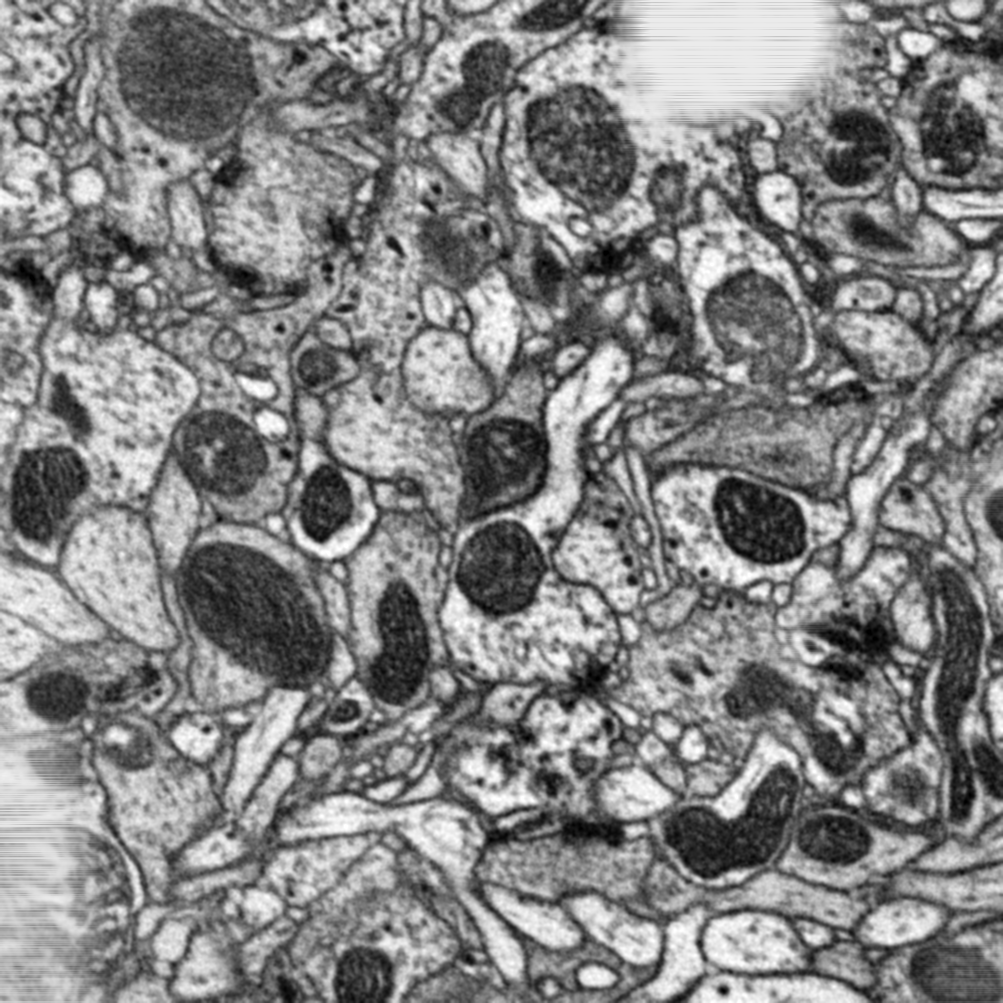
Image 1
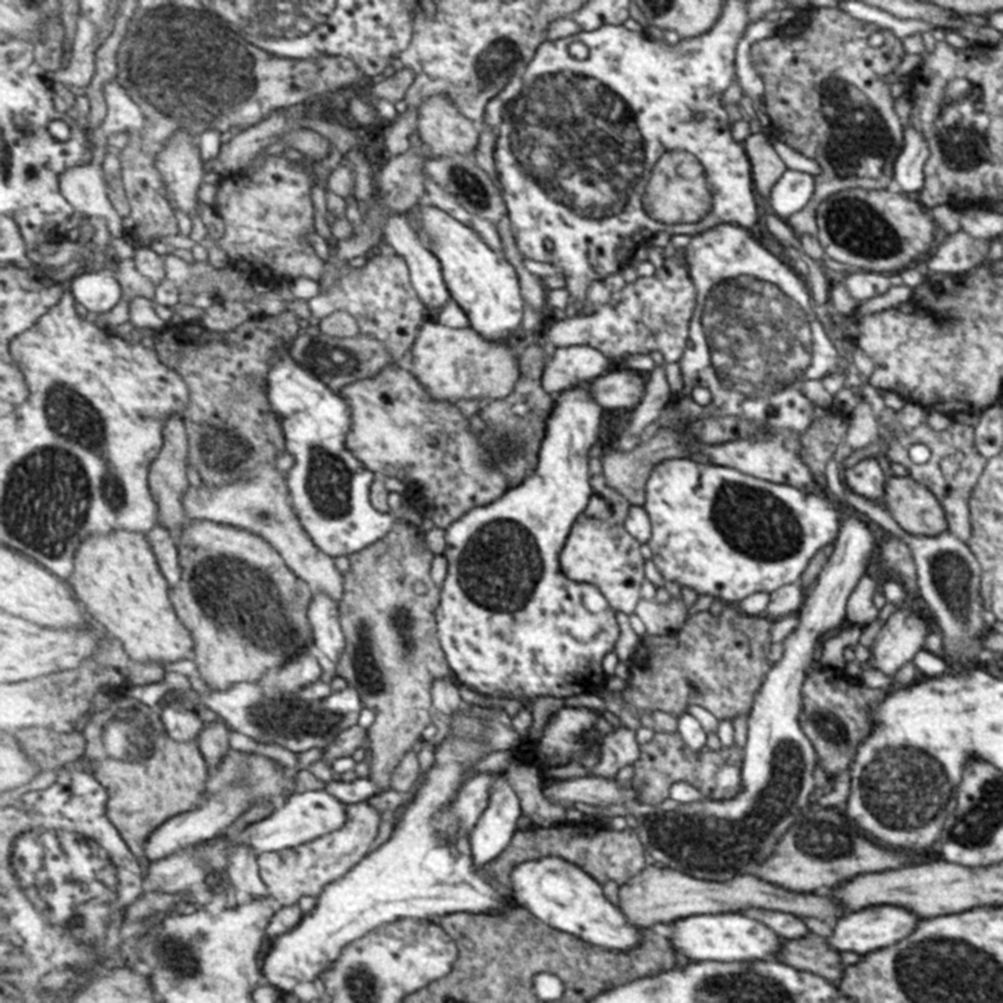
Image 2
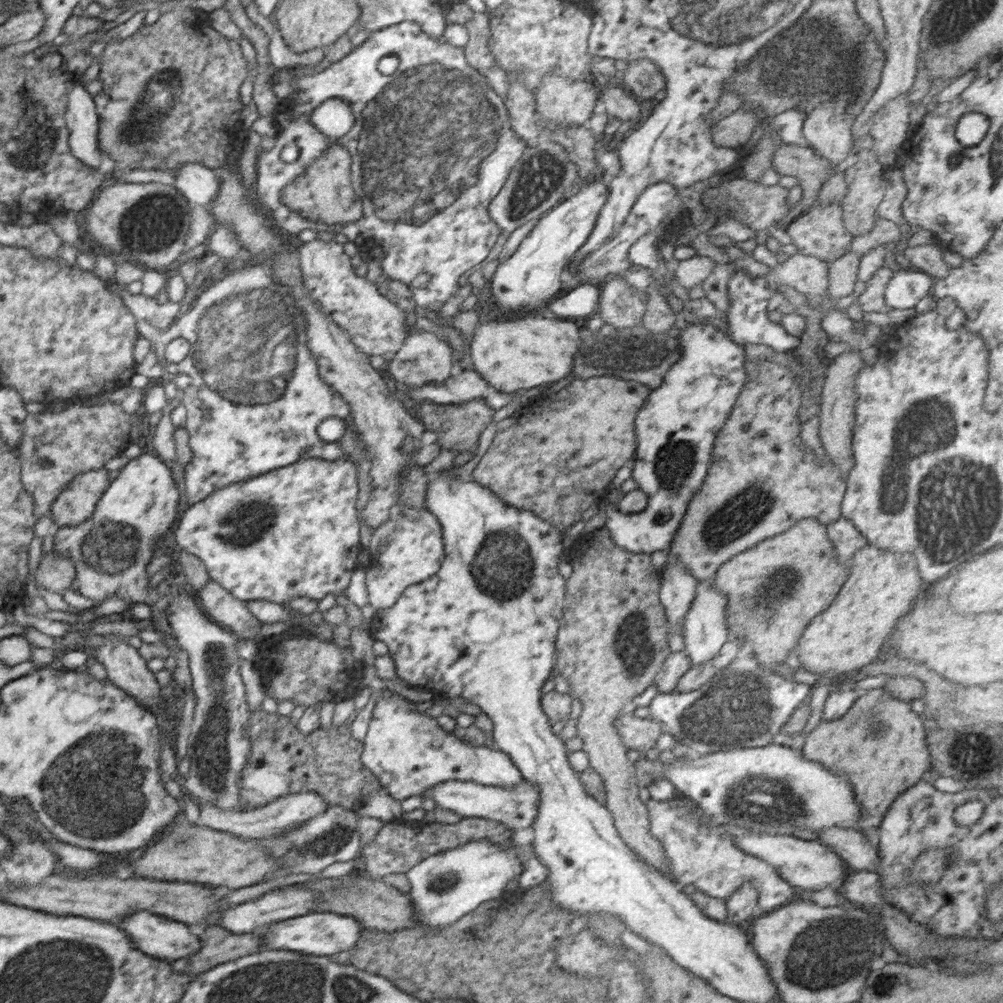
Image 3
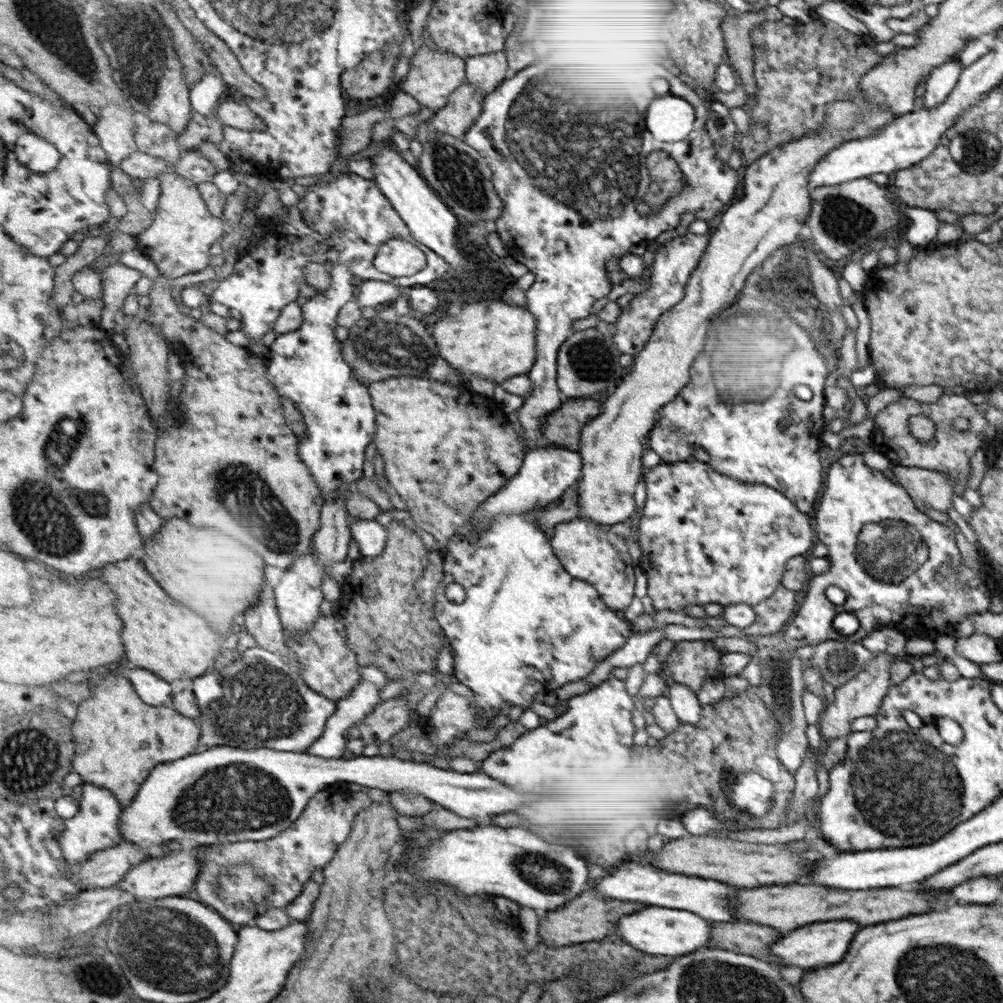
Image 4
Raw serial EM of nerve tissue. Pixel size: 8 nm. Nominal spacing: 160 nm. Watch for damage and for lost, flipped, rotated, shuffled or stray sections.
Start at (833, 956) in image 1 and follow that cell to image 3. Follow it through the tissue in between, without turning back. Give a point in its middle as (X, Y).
(217, 945)

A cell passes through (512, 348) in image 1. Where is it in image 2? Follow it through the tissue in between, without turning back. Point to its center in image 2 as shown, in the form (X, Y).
(490, 289)

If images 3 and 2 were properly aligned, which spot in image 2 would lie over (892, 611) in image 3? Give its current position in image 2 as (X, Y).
(110, 611)

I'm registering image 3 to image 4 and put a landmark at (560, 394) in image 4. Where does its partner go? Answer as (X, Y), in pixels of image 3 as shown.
(442, 394)

